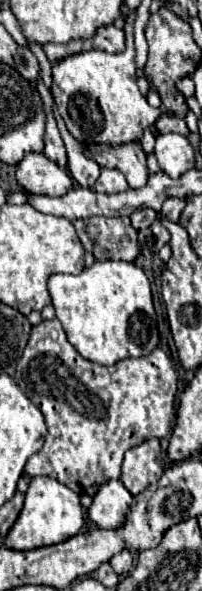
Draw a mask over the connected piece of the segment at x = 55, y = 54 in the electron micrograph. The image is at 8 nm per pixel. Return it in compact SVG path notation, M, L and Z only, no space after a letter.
M47 43L43 46L43 50L51 63L70 55L63 45L57 43Z

